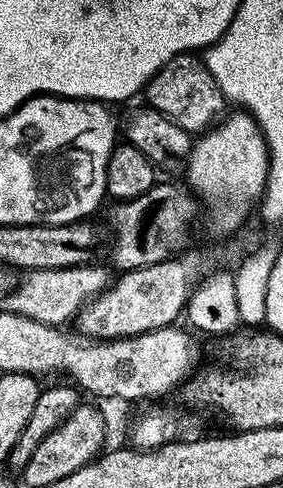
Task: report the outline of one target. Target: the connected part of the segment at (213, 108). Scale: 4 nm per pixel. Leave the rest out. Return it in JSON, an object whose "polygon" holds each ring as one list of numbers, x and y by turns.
{"polygon":[[196,53,176,55,154,77,148,80,146,88,147,106,158,109,162,117,170,117,174,125,182,125,189,135,199,137,217,121,223,120,226,115,226,100,218,81,210,73,203,58]]}

